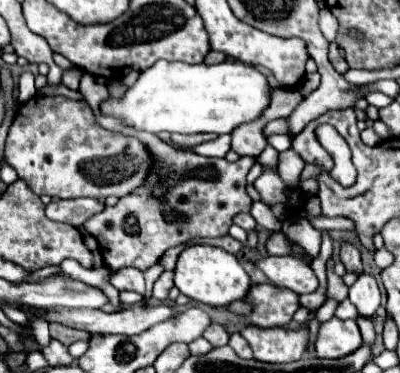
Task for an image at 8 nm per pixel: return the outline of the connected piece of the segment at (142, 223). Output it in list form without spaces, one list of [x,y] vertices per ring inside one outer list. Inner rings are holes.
[[[142,133],[140,137],[154,157],[148,181],[132,195],[122,197],[114,207],[106,207],[100,215],[84,223],[84,229],[98,239],[110,273],[122,267],[146,271],[158,263],[170,247],[196,237],[222,237],[228,233],[234,215],[248,213],[252,207],[252,199],[246,193],[246,175],[256,159],[240,157],[236,163],[230,163],[226,159],[172,149],[152,133]],[[198,203],[204,203],[206,209],[198,211]]]

